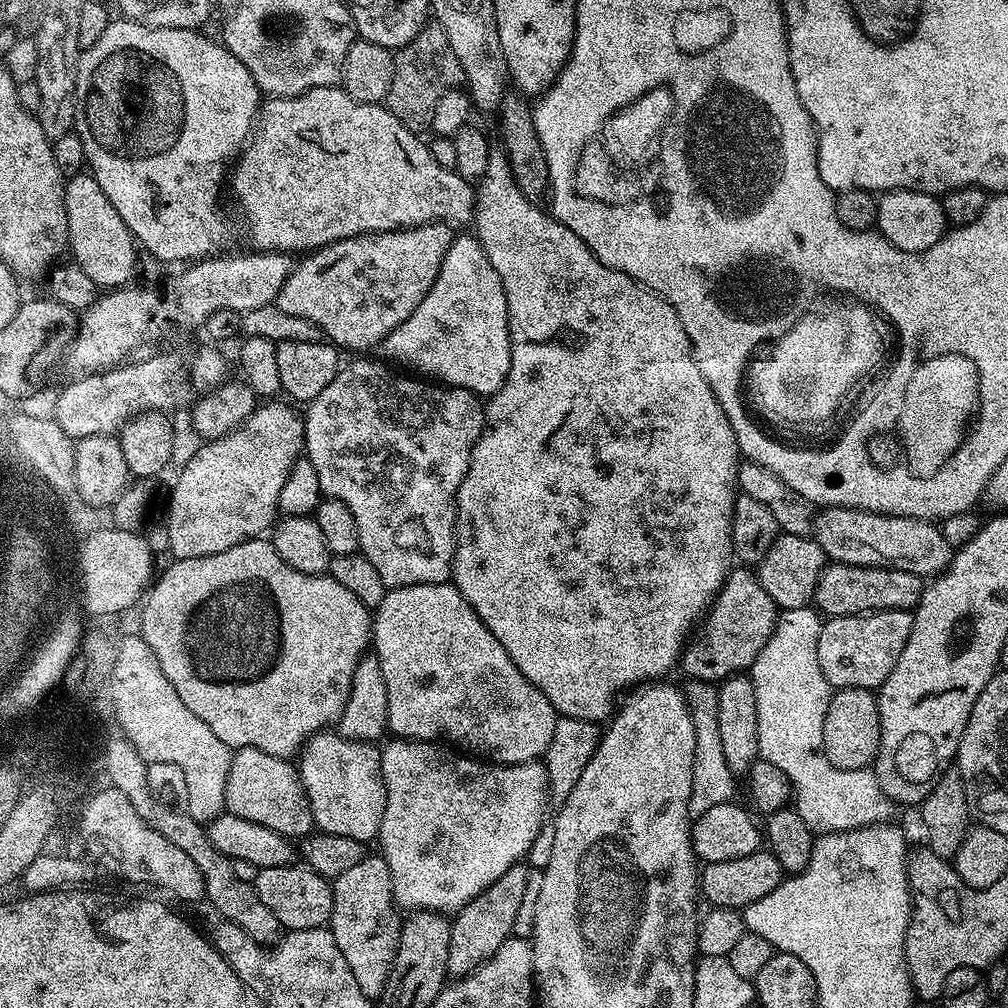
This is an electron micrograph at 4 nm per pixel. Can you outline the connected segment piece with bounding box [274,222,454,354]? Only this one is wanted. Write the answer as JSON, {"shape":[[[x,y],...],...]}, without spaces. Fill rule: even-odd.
{"shape":[[[443,222],[417,224],[415,228],[406,228],[394,232],[369,232],[366,236],[351,236],[325,248],[315,249],[303,257],[304,260],[295,265],[282,290],[276,296],[275,303],[286,314],[295,314],[297,318],[306,318],[306,322],[315,324],[321,333],[337,349],[349,348],[352,354],[364,354],[367,348],[383,345],[386,337],[414,310],[418,310],[418,302],[430,294],[430,286],[434,286],[434,278],[438,278],[438,270],[442,266],[442,258],[446,258],[446,250],[450,250],[454,232]]]}

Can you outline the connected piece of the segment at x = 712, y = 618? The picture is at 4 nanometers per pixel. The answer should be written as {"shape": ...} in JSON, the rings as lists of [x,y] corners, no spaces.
{"shape":[[[744,566],[733,567],[703,617],[702,627],[689,639],[678,661],[679,667],[684,667],[689,681],[723,682],[730,676],[747,673],[762,646],[766,646],[777,615],[776,604],[760,585],[759,575]]]}

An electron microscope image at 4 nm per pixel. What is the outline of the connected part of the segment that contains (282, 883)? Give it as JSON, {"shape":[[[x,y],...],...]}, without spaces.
{"shape":[[[300,862],[286,866],[261,868],[255,885],[258,898],[278,918],[281,929],[297,932],[325,927],[331,921],[334,898],[329,877],[319,876],[314,869]]]}

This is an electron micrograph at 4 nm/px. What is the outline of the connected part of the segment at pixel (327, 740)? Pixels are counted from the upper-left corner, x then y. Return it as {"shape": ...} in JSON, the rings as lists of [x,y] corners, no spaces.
{"shape":[[[325,730],[317,732],[304,745],[302,751],[298,756],[298,767],[300,769],[300,781],[304,783],[304,789],[308,795],[310,802],[310,810],[312,811],[313,825],[320,832],[329,832],[330,834],[342,834],[342,838],[354,838],[355,840],[363,840],[365,842],[375,841],[380,834],[380,827],[382,826],[382,814],[386,814],[386,782],[382,778],[382,762],[380,761],[381,749],[375,743],[365,742],[363,740],[347,740],[346,737],[341,736],[339,731]]]}

